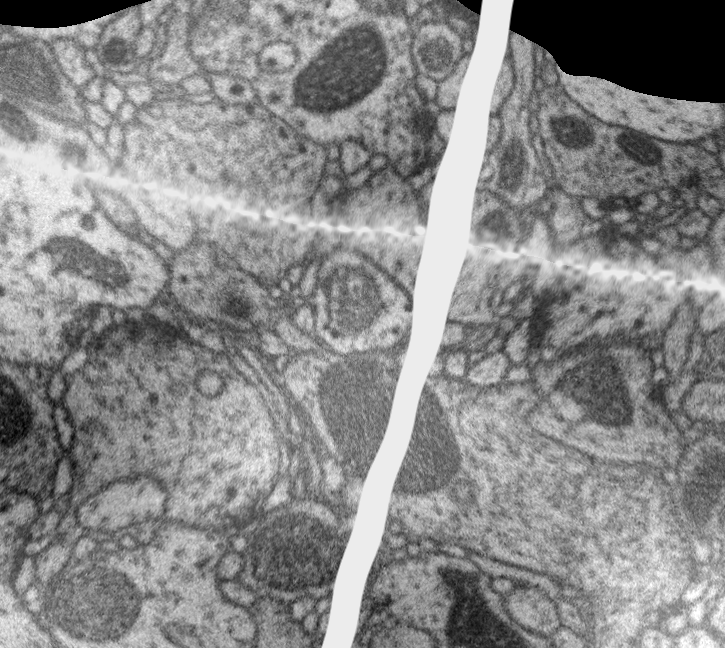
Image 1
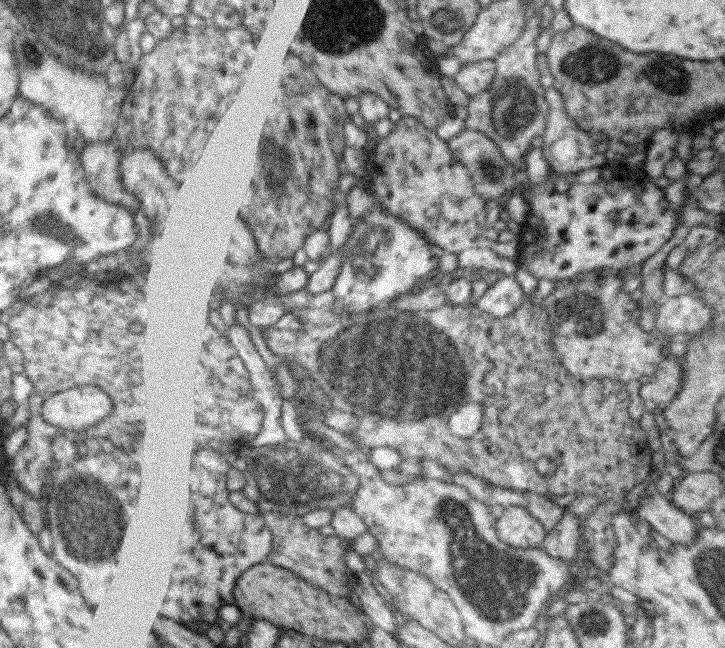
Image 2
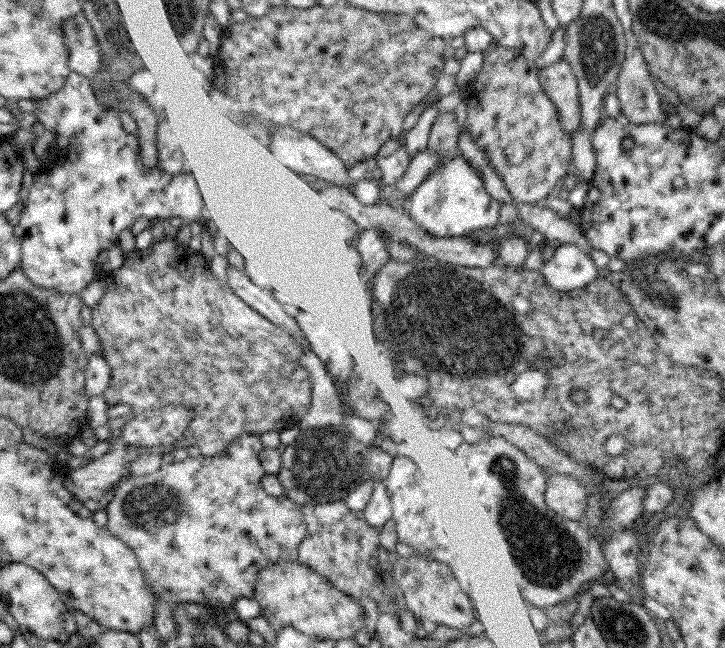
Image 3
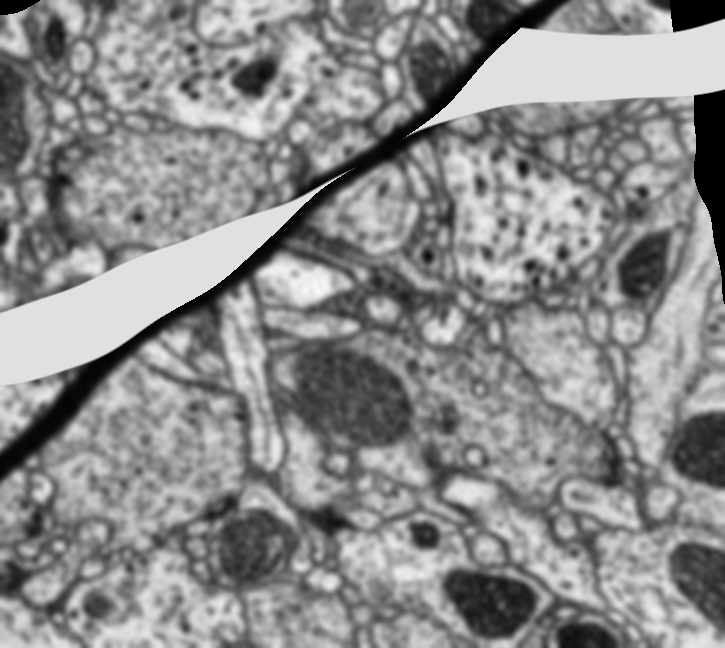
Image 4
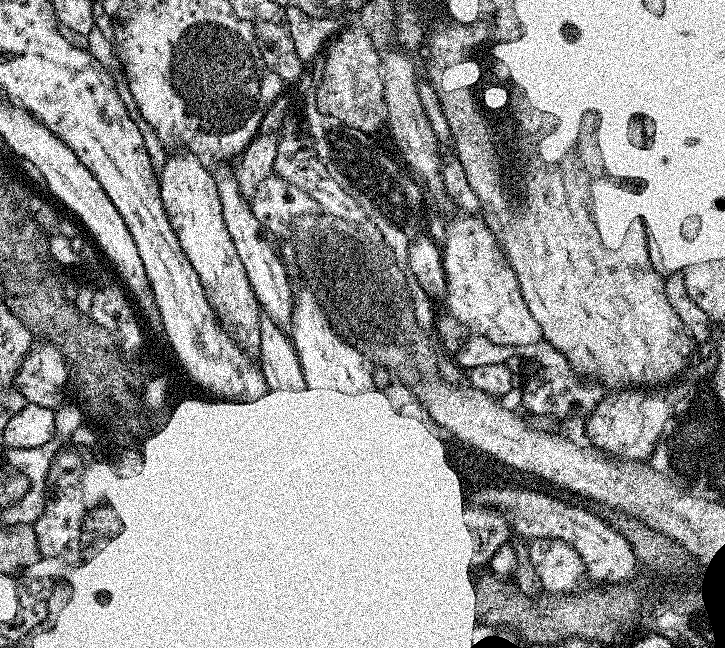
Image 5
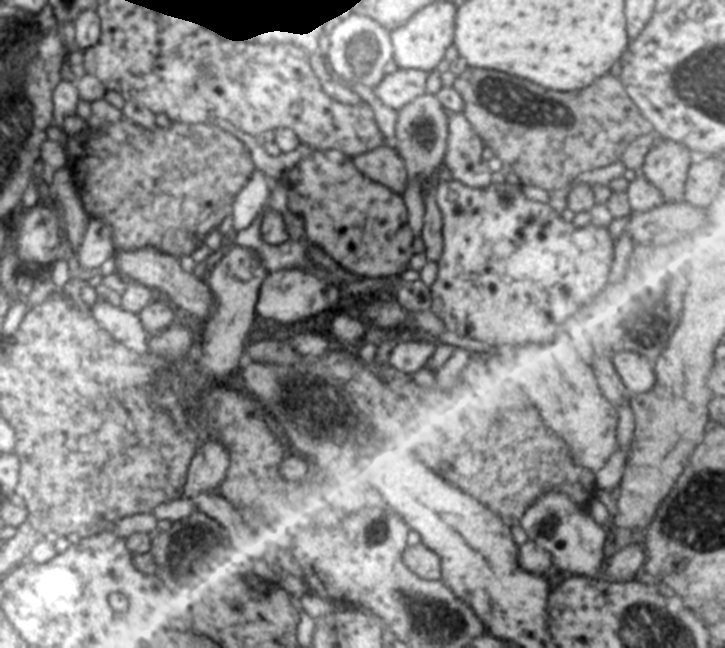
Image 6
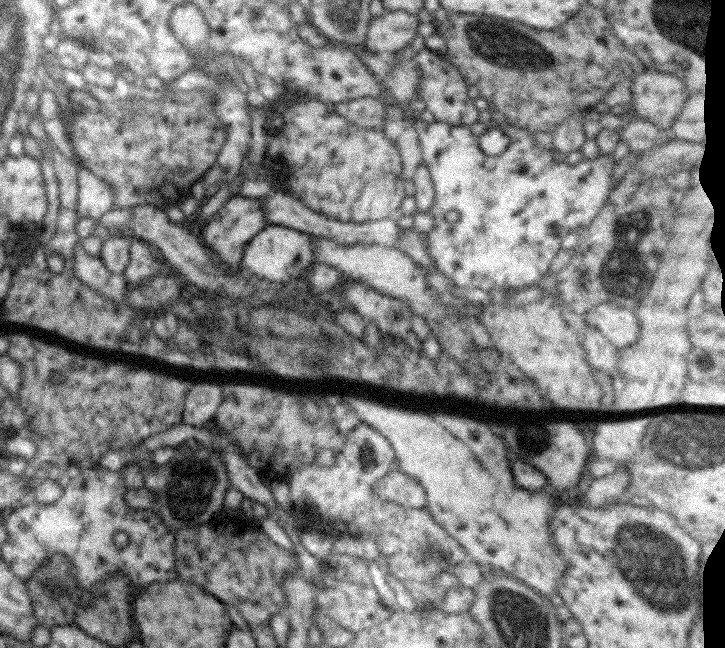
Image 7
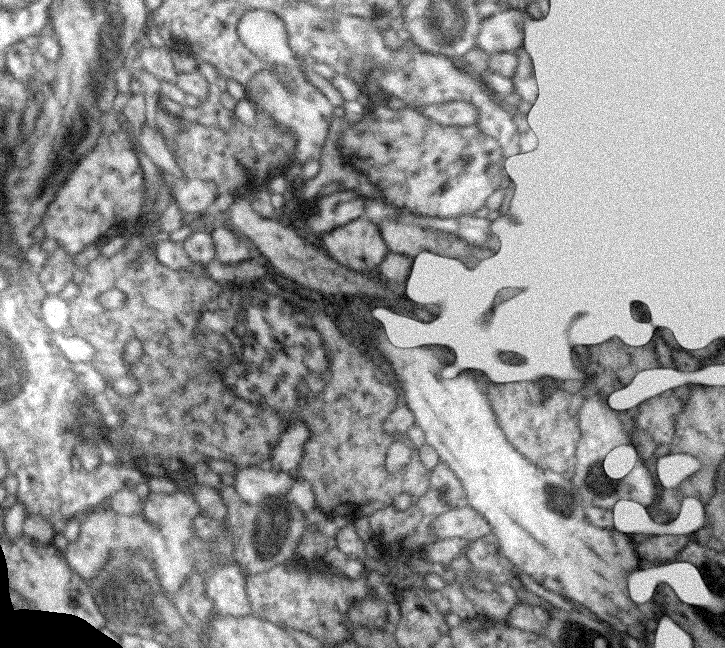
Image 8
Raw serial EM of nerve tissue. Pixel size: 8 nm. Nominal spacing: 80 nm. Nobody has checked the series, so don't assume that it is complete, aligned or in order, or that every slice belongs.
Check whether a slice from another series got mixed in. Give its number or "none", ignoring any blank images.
5

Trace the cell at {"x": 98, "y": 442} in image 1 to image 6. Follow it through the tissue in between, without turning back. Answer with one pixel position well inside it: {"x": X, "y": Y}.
{"x": 103, "y": 433}

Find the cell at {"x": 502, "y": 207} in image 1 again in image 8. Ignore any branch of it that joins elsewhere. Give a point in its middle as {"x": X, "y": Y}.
{"x": 452, "y": 114}

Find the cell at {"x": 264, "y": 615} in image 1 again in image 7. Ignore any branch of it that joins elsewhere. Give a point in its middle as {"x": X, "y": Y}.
{"x": 229, "y": 556}

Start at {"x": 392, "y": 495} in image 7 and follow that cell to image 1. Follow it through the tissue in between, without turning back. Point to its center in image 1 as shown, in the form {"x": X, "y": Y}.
{"x": 529, "y": 607}

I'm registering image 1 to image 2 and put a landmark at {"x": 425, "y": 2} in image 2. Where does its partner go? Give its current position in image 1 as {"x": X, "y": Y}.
{"x": 422, "y": 42}

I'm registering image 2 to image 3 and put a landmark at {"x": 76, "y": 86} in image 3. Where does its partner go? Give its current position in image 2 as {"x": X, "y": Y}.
{"x": 20, "y": 114}

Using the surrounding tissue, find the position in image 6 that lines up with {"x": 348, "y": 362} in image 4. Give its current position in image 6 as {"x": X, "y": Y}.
{"x": 312, "y": 372}

